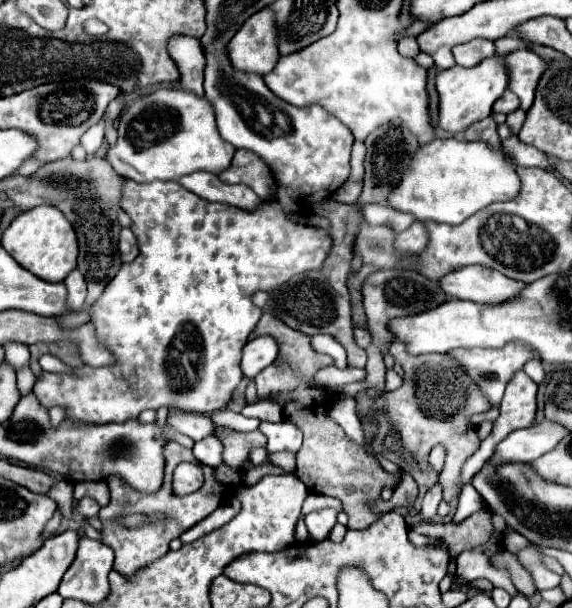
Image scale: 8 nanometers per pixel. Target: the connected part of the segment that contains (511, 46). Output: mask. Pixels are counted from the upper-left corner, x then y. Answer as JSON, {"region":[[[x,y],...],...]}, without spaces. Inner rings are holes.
{"region":[[[503,37],[503,39],[499,39],[499,41],[495,41],[495,45],[497,45],[497,53],[503,57],[503,55],[509,55],[511,51],[517,51],[517,49],[527,49],[529,45],[525,45],[525,41],[521,41],[521,39],[517,39],[517,37]]]}

